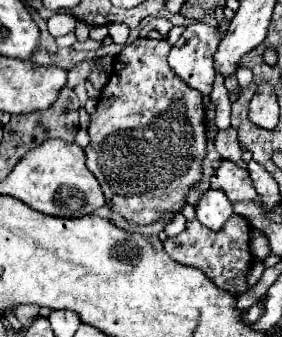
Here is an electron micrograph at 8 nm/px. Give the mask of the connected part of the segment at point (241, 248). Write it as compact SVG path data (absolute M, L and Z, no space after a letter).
M232 216L220 232L208 230L198 220L188 220L186 230L174 238L168 238L164 242L164 248L170 258L202 270L216 286L240 294L248 290L246 272L252 266L252 254L248 252L248 236L250 236L250 226L242 216Z

